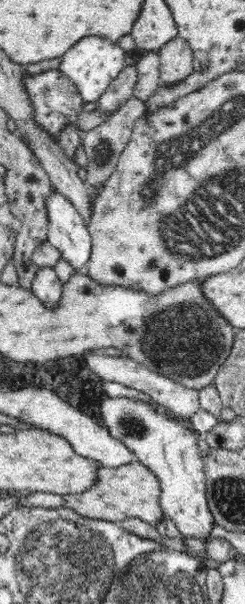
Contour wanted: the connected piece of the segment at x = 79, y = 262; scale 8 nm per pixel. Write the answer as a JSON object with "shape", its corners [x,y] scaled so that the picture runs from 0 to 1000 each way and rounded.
{"shape":[[[229,315],[184,333],[196,358],[196,396],[310,449],[339,450],[371,422],[359,373],[310,343]]]}

